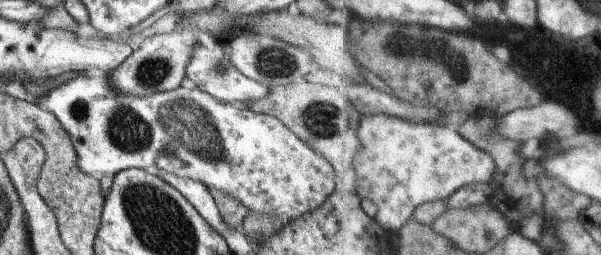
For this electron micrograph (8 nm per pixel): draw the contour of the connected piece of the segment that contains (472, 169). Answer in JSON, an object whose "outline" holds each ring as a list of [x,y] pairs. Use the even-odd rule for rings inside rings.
{"outline":[[[386,113],[363,115],[360,120],[358,133],[362,145],[355,165],[358,181],[354,191],[362,201],[370,198],[378,205],[374,219],[394,237],[422,203],[442,201],[454,195],[456,189],[472,183],[490,184],[496,173],[492,155],[478,149],[459,130],[444,124],[414,123]]]}

